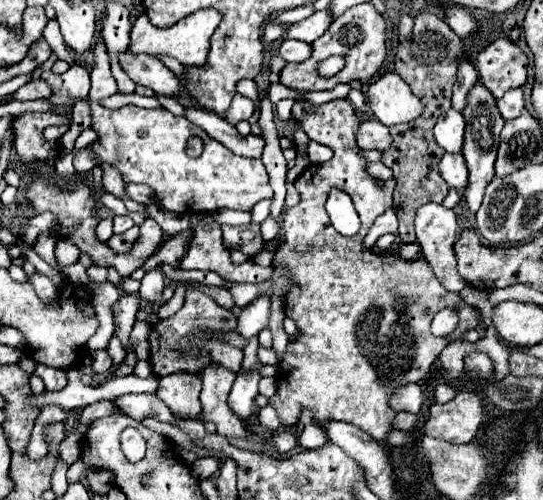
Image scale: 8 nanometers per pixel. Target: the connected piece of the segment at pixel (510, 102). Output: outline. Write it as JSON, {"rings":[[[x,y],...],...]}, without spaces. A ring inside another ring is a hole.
{"rings":[[[512,89],[504,97],[498,99],[498,109],[504,119],[516,119],[524,109],[524,93],[522,89]]]}

